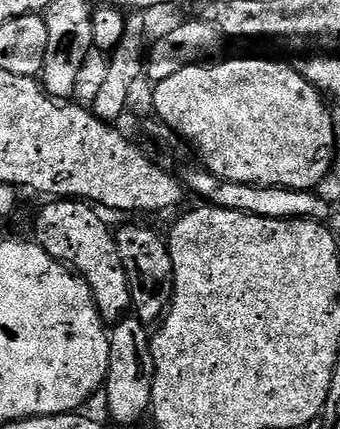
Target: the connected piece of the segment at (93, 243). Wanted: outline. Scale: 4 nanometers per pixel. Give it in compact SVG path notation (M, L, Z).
M48 200L40 210L36 218L35 241L39 242L41 248L50 255L55 262L62 262L65 266L76 271L96 301L96 307L105 323L115 324L131 311L130 284L126 280L126 268L122 268L122 256L118 256L118 244L113 227L108 227L89 203L83 200Z

